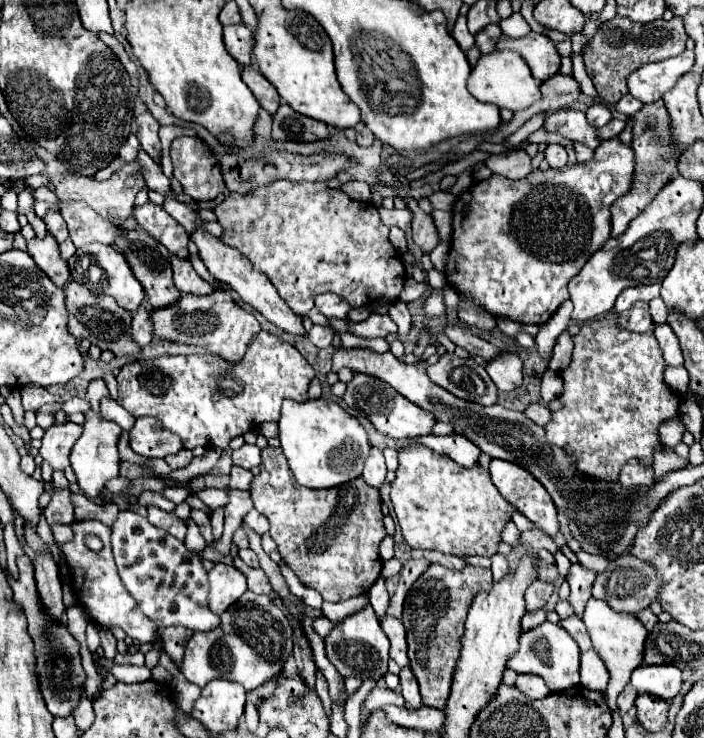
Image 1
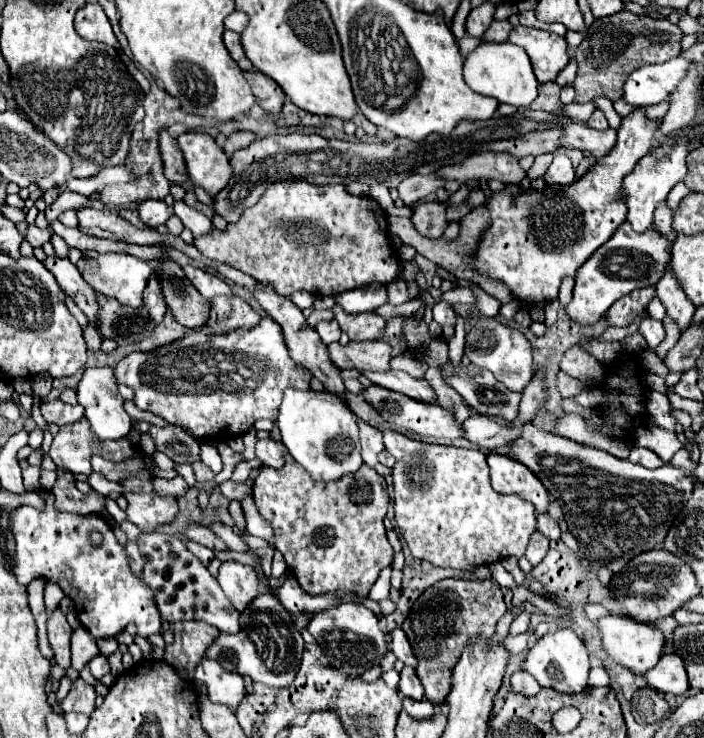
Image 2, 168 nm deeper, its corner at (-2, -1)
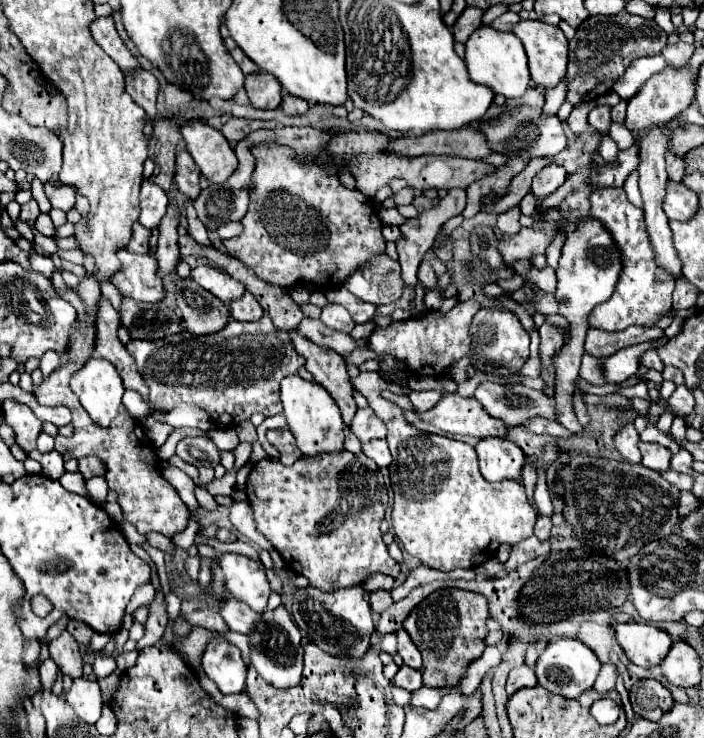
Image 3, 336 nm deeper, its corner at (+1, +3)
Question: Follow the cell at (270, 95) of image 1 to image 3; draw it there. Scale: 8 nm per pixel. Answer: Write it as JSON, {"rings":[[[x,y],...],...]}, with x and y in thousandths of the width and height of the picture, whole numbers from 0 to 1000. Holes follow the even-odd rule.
{"rings":[[[381,98],[352,100],[349,103],[349,125],[352,125],[355,141],[361,146],[392,149],[398,144],[398,138],[401,138],[401,117]]]}

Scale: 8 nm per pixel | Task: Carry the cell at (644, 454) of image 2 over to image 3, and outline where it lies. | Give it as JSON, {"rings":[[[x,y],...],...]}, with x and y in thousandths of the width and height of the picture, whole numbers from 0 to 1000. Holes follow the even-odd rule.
{"rings":[[[909,602],[909,612],[912,612],[912,629],[918,634],[926,634],[926,637],[949,637],[952,634],[952,621],[955,615],[949,612],[949,607],[938,604],[938,602]]]}

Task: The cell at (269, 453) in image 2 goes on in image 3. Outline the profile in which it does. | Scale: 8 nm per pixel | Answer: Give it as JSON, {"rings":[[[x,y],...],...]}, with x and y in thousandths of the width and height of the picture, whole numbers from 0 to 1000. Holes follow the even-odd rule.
{"rings":[[[381,583],[378,593],[398,612],[395,623],[401,629],[412,631],[415,626],[420,626],[420,621],[426,621],[426,610],[420,610],[420,602],[415,596],[415,588],[409,588],[409,583]]]}

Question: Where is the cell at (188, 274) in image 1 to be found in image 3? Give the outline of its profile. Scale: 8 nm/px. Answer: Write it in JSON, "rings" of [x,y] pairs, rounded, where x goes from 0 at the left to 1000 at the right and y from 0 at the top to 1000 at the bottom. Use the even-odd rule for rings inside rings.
{"rings":[[[281,360],[273,366],[273,379],[281,382],[290,393],[301,396],[315,409],[327,409],[335,404],[344,404],[347,385],[332,379],[327,371],[321,371],[313,363],[304,360]]]}

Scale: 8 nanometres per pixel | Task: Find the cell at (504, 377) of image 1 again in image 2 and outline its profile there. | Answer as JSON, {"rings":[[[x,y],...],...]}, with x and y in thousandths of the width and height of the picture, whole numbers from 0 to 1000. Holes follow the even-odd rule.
{"rings":[[[683,431],[672,439],[661,458],[661,482],[669,493],[680,499],[692,499],[712,520],[717,520],[729,531],[743,531],[757,509],[757,488],[754,488],[754,466],[743,455],[743,450],[703,434],[703,431]]]}

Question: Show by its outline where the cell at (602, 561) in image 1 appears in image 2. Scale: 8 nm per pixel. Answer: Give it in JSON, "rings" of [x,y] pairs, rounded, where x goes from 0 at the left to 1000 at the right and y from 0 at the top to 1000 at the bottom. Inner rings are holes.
{"rings":[[[859,835],[851,840],[851,856],[857,864],[857,878],[859,883],[874,892],[879,900],[893,905],[899,913],[916,913],[922,905],[928,905],[945,875],[945,862],[936,851],[928,846],[911,846],[896,837],[876,837],[876,835]]]}

